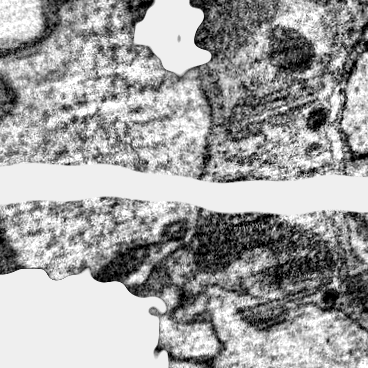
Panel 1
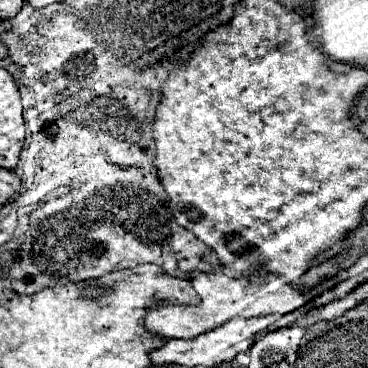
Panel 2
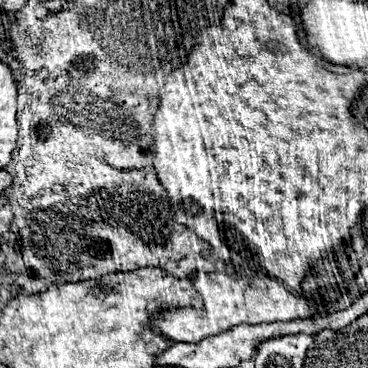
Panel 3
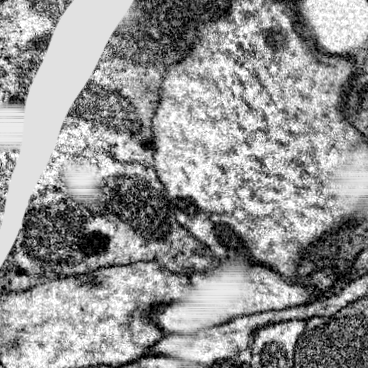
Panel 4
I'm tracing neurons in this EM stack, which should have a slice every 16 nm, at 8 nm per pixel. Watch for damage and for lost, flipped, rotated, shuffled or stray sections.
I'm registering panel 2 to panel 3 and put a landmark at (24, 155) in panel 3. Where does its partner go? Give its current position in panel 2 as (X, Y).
(33, 154)

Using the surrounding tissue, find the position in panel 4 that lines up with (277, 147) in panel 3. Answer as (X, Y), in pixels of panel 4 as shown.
(276, 151)

